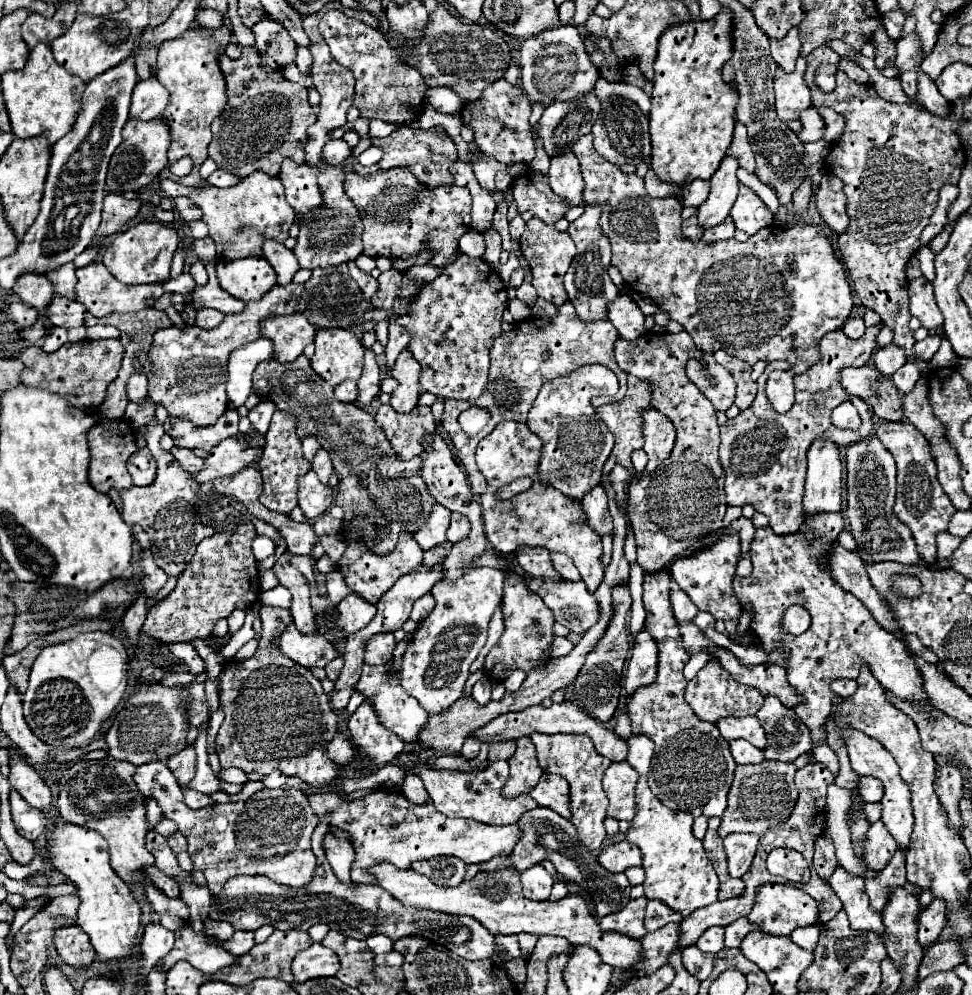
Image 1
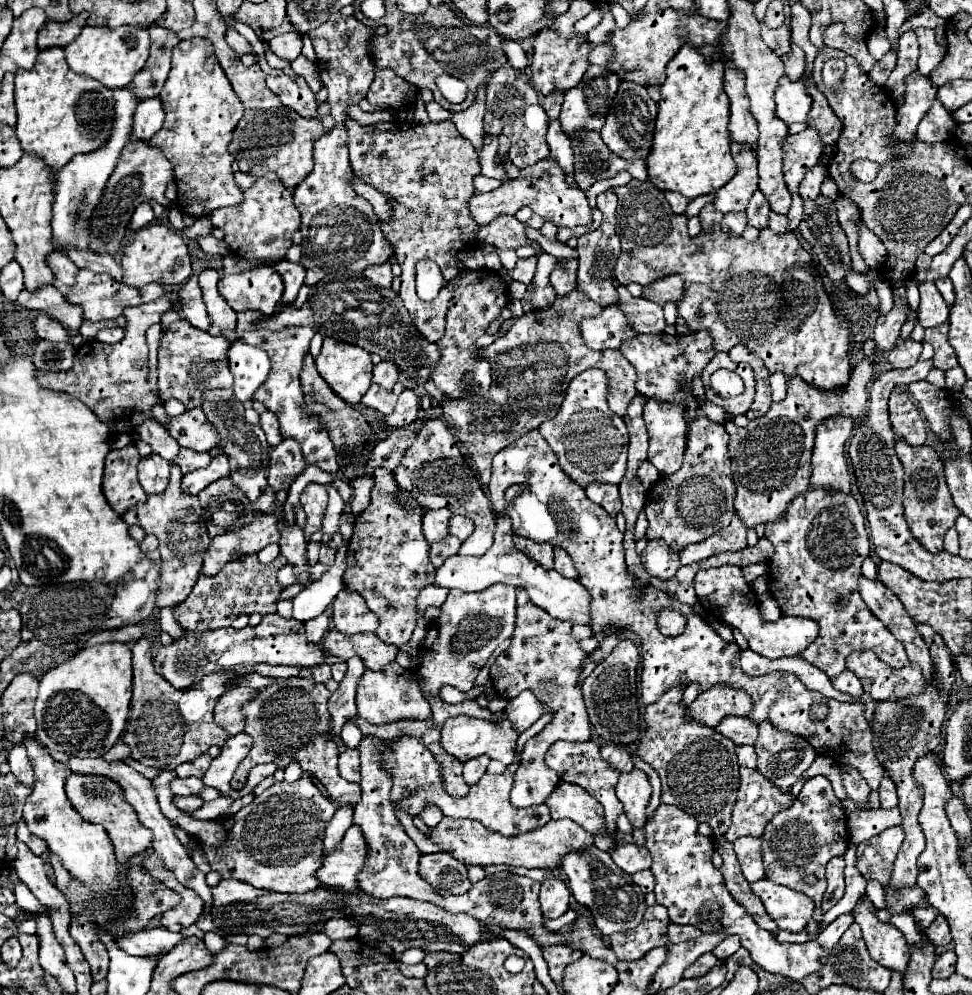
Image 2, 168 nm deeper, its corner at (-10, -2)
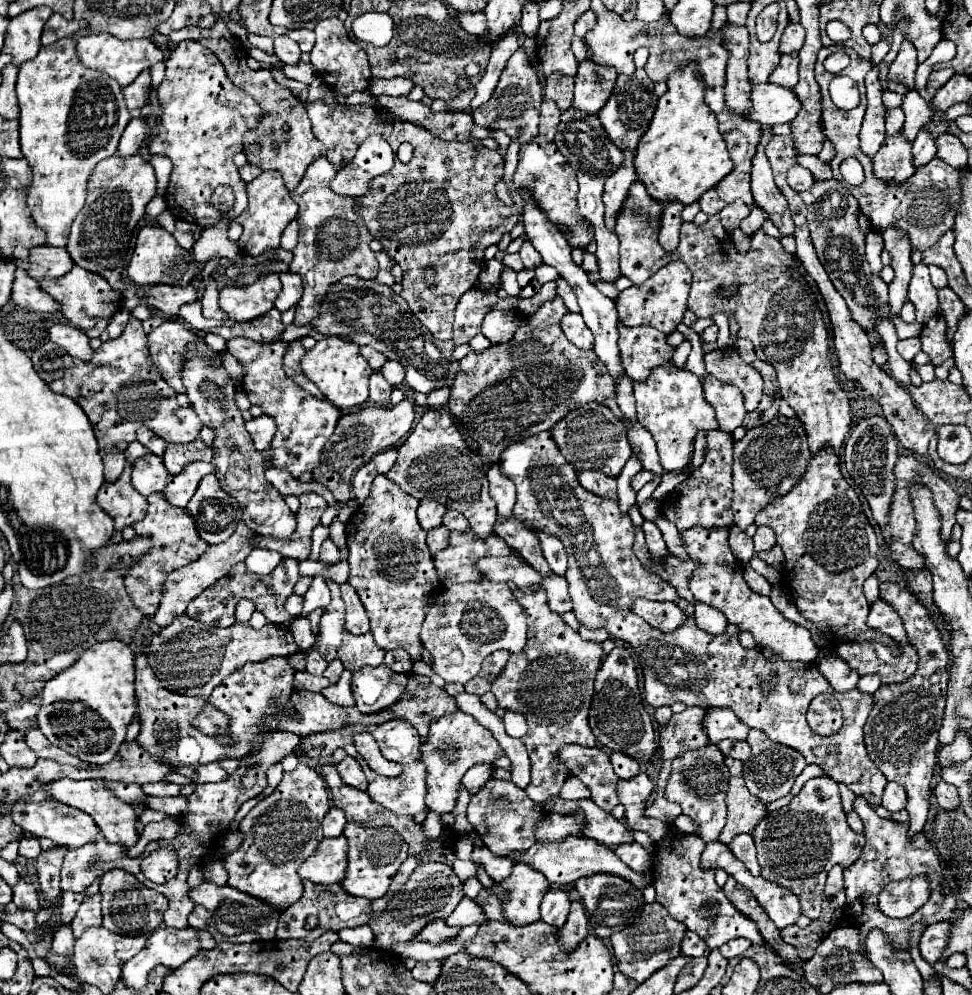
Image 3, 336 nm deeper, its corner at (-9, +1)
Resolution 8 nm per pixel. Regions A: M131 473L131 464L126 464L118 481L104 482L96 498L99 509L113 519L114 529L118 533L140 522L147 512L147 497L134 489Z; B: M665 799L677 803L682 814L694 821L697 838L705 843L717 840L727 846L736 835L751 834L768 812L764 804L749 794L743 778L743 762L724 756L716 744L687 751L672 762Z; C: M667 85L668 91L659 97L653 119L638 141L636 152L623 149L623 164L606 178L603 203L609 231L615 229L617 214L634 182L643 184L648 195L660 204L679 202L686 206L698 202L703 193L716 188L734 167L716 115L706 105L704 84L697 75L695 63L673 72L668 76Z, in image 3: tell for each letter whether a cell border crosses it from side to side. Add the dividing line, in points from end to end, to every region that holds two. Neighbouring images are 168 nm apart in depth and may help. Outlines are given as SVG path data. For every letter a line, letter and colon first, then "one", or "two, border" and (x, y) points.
A: one
B: two, border (724, 756), (723, 763), (728, 771), (724, 796), (726, 815), (717, 839)
C: two, border (635, 152), (633, 167), (637, 181)

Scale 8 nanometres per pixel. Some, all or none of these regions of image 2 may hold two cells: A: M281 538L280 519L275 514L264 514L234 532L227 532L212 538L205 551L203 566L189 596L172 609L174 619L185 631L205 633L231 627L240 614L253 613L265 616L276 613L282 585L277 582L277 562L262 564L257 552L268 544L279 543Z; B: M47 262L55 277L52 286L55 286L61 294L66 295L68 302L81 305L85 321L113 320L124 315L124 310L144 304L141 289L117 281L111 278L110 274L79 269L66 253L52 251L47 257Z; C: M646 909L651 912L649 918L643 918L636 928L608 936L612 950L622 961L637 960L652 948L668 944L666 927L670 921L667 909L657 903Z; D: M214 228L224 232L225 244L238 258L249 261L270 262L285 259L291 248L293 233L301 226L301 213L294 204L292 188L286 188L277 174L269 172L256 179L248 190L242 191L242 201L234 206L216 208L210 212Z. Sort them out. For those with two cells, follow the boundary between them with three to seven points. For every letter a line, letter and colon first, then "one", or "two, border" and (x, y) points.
A: two, border (256, 553), (245, 553), (230, 559), (213, 575), (200, 573)
B: two, border (79, 269), (74, 284), (65, 294)
C: one
D: one

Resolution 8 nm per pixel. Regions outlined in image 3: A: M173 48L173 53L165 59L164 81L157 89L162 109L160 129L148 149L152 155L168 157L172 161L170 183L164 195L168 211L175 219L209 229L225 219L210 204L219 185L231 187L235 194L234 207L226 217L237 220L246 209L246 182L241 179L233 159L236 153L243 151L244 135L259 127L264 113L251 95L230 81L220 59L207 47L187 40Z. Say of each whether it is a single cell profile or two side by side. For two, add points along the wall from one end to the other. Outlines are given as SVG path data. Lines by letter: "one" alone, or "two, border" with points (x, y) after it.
A: one

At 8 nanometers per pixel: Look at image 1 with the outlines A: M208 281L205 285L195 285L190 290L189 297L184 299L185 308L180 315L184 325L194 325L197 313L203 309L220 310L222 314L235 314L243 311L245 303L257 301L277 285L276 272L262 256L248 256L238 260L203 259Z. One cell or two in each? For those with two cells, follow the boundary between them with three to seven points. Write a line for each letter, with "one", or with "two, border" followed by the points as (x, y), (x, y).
A: two, border (216, 261), (215, 274), (218, 283), (231, 295), (245, 302)

